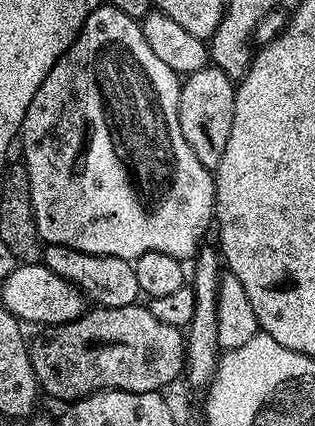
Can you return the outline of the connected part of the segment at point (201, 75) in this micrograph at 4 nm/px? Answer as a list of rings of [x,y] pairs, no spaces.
[[[208,65],[202,67],[199,71],[192,71],[190,75],[182,80],[179,88],[179,104],[177,105],[177,117],[181,125],[181,133],[185,133],[185,141],[189,141],[189,149],[193,149],[193,153],[197,153],[197,161],[201,161],[201,165],[205,165],[209,169],[213,169],[221,161],[221,155],[225,153],[225,145],[229,142],[229,129],[233,129],[233,109],[235,108],[235,88],[236,84],[225,74],[220,67]]]

